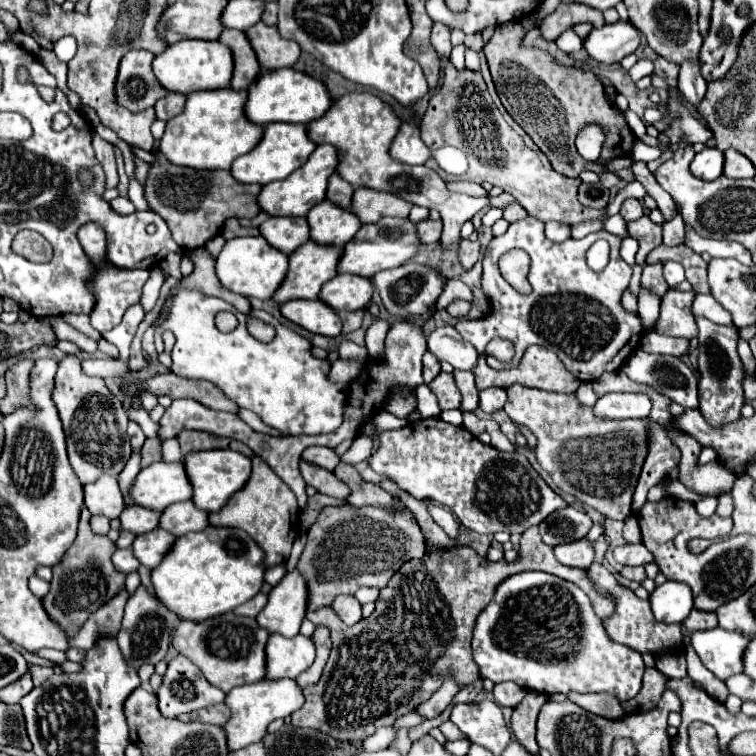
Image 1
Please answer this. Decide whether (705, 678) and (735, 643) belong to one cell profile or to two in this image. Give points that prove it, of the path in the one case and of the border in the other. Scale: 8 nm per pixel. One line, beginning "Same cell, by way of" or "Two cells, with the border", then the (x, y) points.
Two cells, with the border (689, 634), (689, 642), (698, 654), (702, 665), (724, 682)

